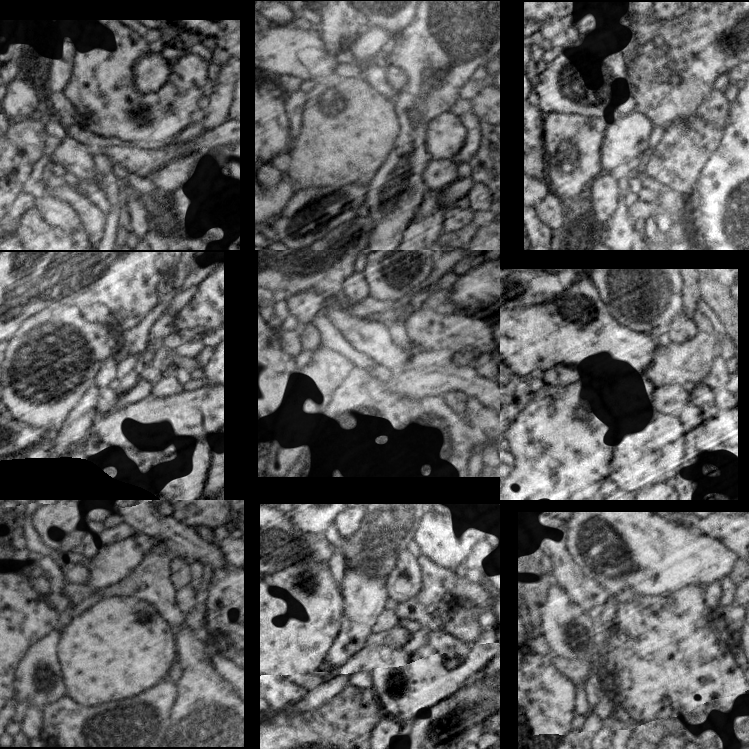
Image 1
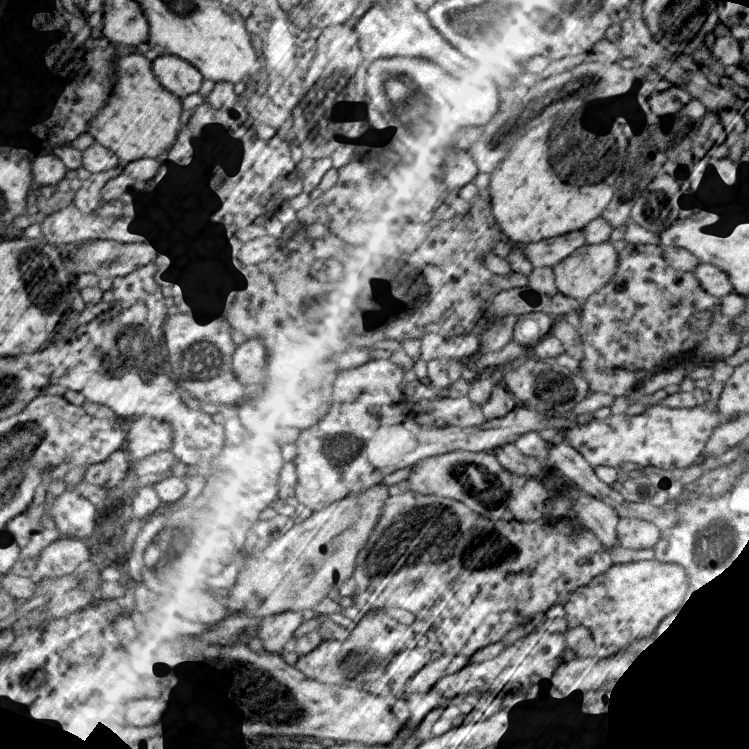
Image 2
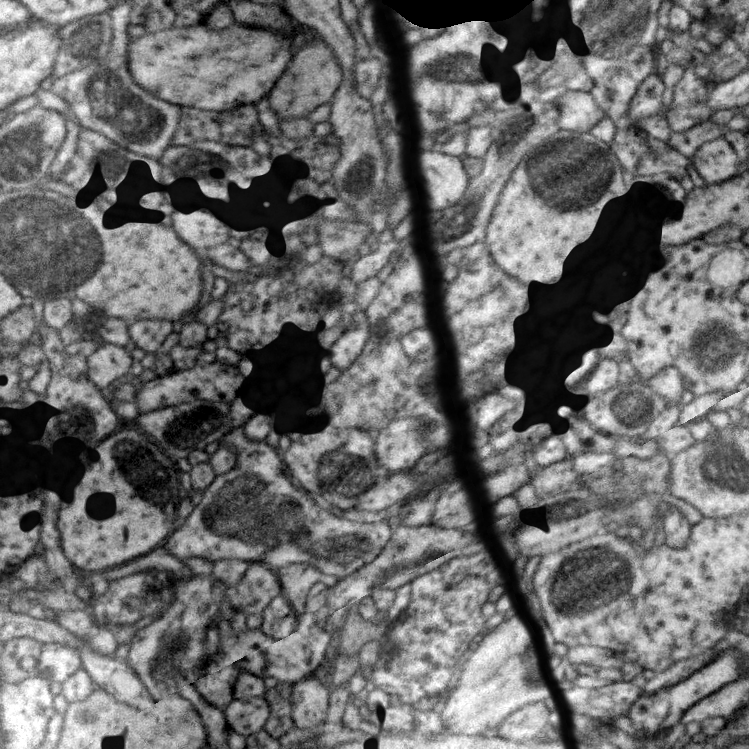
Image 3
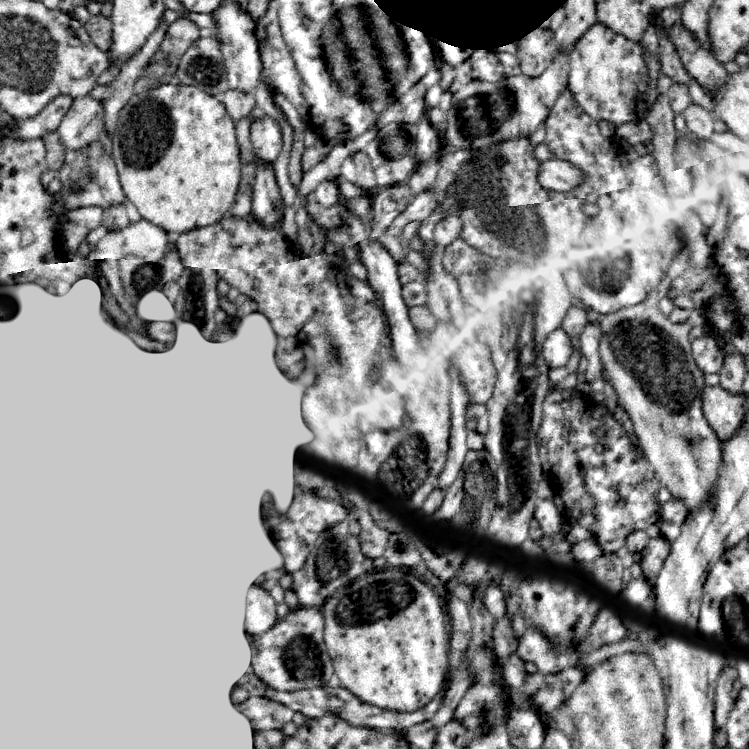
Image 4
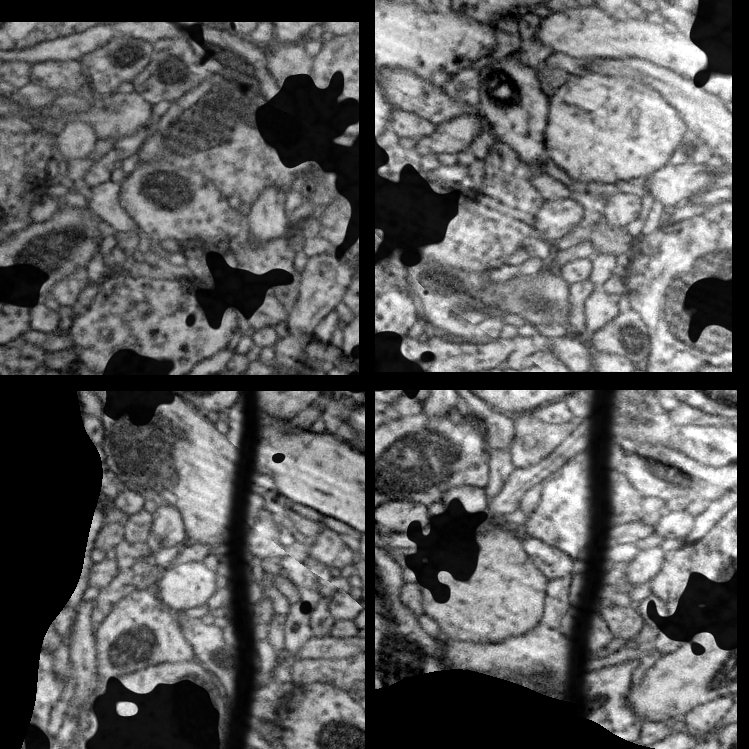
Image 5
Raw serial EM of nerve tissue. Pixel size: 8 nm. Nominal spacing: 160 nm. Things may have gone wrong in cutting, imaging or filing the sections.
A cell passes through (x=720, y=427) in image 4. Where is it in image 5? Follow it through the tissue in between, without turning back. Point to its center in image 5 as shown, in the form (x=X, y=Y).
(x=11, y=323)

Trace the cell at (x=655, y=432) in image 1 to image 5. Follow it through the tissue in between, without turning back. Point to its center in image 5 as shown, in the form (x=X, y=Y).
(x=160, y=444)

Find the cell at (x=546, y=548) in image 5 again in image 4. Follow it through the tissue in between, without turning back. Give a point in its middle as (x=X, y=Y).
(x=608, y=626)

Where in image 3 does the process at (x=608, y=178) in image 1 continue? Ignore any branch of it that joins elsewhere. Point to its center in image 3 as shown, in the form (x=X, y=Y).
(x=297, y=580)

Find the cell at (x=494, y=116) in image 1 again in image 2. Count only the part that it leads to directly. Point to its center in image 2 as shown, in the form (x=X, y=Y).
(x=63, y=558)

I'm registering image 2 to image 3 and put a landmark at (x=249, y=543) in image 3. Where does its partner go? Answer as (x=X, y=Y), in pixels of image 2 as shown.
(x=105, y=387)

